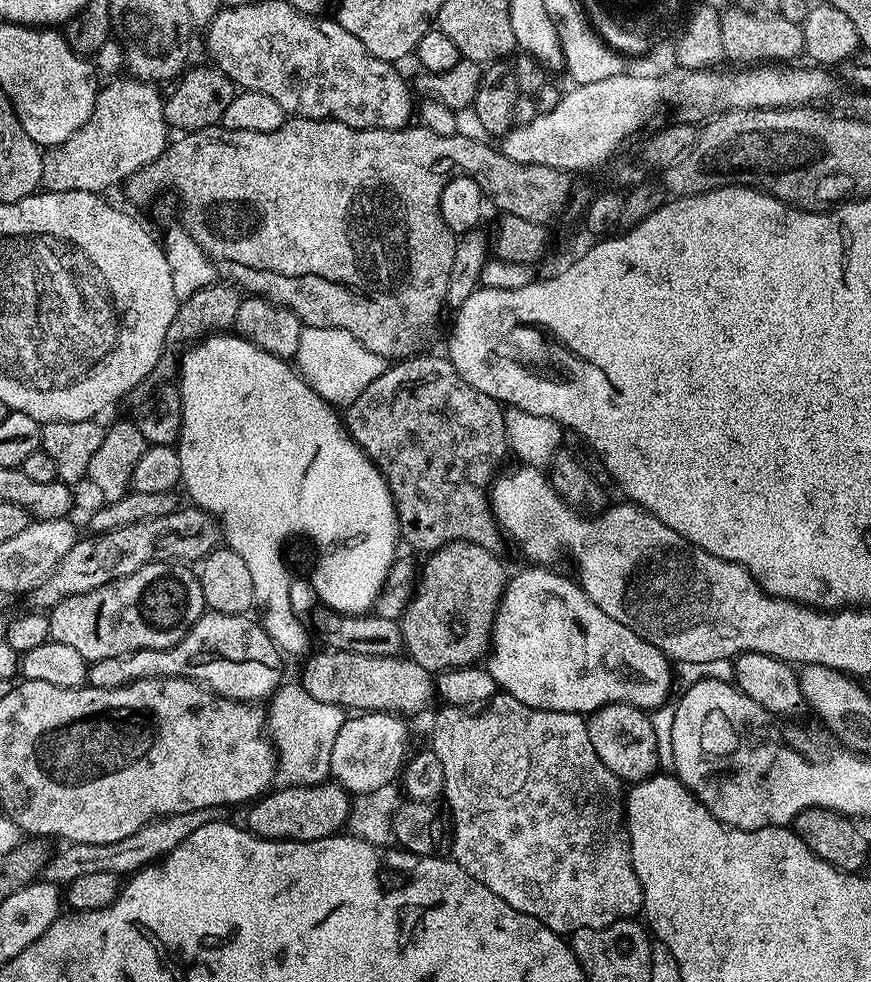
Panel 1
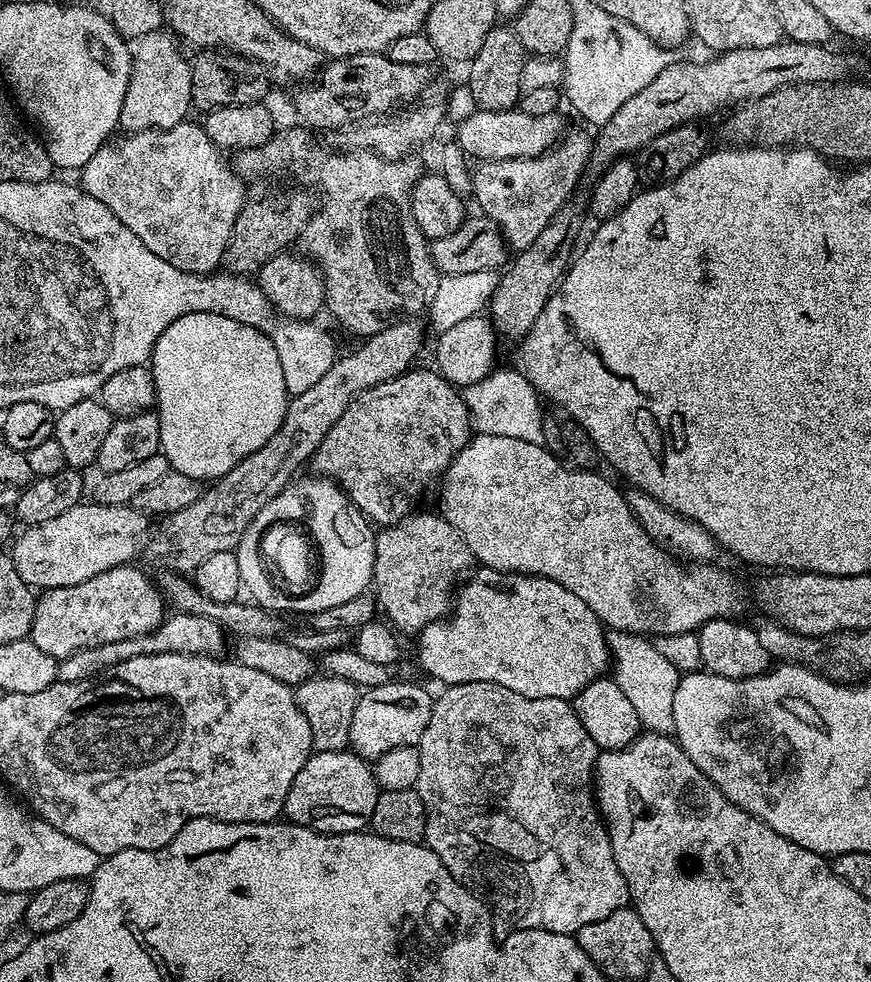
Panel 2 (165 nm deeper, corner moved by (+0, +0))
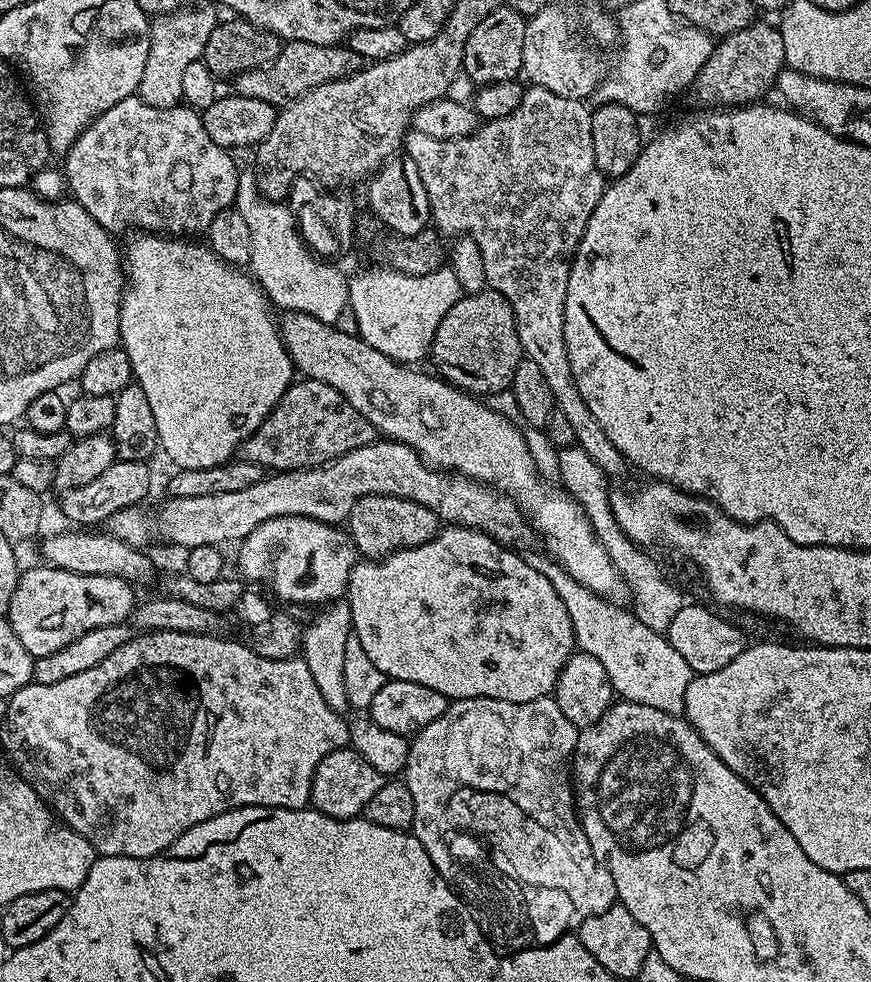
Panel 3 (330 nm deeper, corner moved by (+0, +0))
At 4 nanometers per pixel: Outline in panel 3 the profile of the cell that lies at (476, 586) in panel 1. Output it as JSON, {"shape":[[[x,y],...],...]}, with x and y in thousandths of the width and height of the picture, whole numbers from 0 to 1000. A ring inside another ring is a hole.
{"shape":[[[417,505],[406,511],[406,519],[402,519],[397,531],[397,541],[404,548],[409,561],[414,567],[425,570],[440,570],[441,567],[455,562],[458,558],[474,558],[494,548],[498,548],[507,537],[507,531],[498,523],[498,519],[489,519],[480,511],[471,511],[456,505]]]}

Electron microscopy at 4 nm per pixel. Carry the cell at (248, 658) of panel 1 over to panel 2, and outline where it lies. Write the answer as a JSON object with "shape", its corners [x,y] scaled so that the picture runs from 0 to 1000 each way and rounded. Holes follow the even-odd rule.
{"shape":[[[199,622],[189,626],[186,634],[175,644],[163,646],[158,650],[140,650],[140,654],[122,654],[117,658],[103,658],[80,666],[64,678],[64,690],[70,697],[88,697],[95,692],[104,692],[123,685],[135,674],[145,674],[145,670],[163,670],[168,666],[223,666],[224,668],[251,669],[257,660],[259,645],[250,633],[227,625],[214,625]]]}

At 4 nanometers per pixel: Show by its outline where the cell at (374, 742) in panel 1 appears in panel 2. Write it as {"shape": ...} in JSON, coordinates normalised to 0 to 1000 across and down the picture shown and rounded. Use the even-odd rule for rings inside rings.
{"shape":[[[447,695],[412,706],[400,747],[403,765],[418,774],[429,776],[435,770],[443,768],[443,764],[481,759],[494,735],[498,709],[478,696]]]}

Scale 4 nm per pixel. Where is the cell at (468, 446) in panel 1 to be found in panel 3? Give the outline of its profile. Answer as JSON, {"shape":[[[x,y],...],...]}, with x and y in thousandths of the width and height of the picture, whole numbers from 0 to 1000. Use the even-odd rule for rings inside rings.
{"shape":[[[341,386],[324,401],[310,422],[276,451],[274,467],[292,470],[301,478],[336,481],[343,477],[364,477],[381,468],[411,458],[411,454],[427,452],[434,447],[432,436],[383,393],[374,389]]]}

